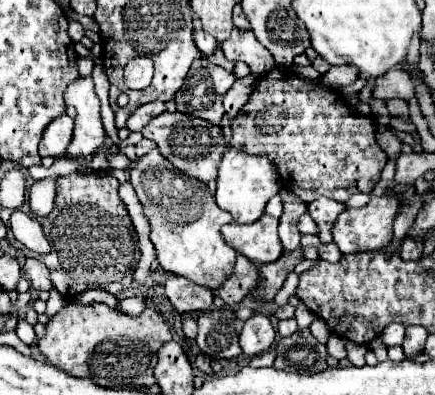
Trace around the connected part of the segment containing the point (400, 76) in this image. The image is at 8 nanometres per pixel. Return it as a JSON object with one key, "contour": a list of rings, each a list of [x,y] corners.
{"contour":[[[393,69],[377,79],[377,87],[373,89],[373,95],[377,99],[399,97],[399,99],[409,101],[415,97],[415,81],[407,71]]]}

